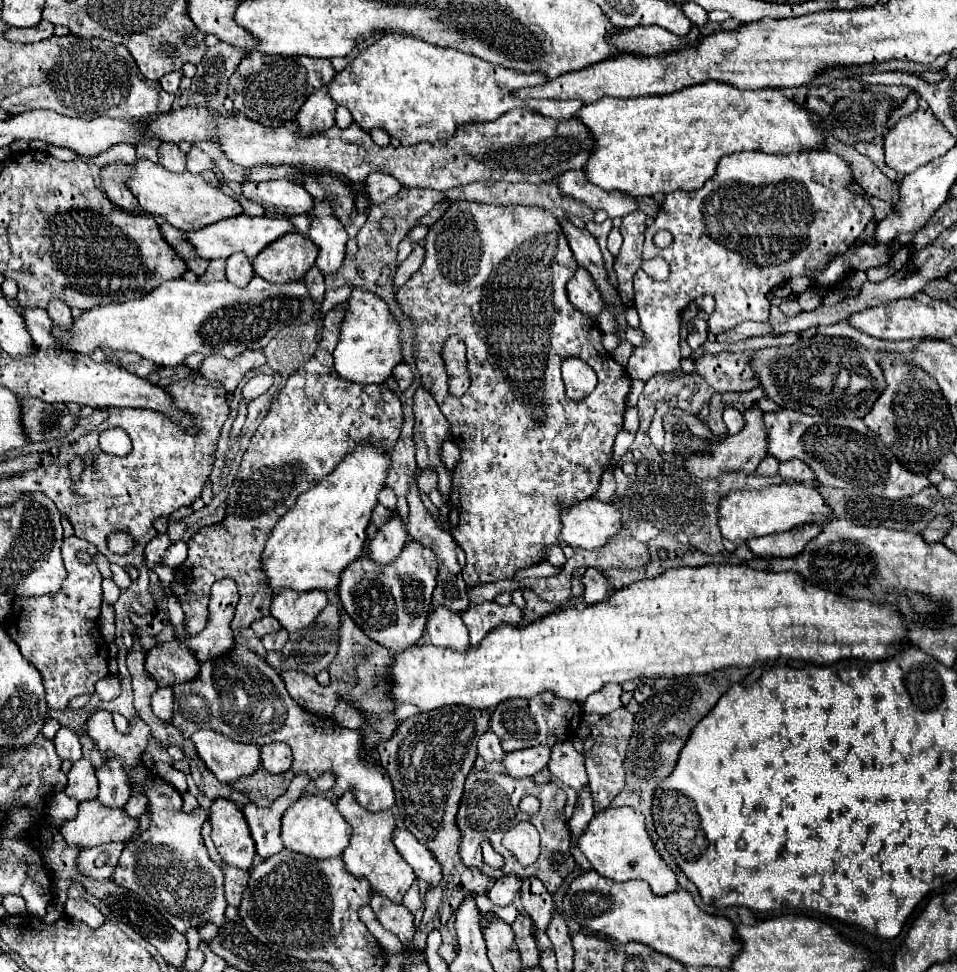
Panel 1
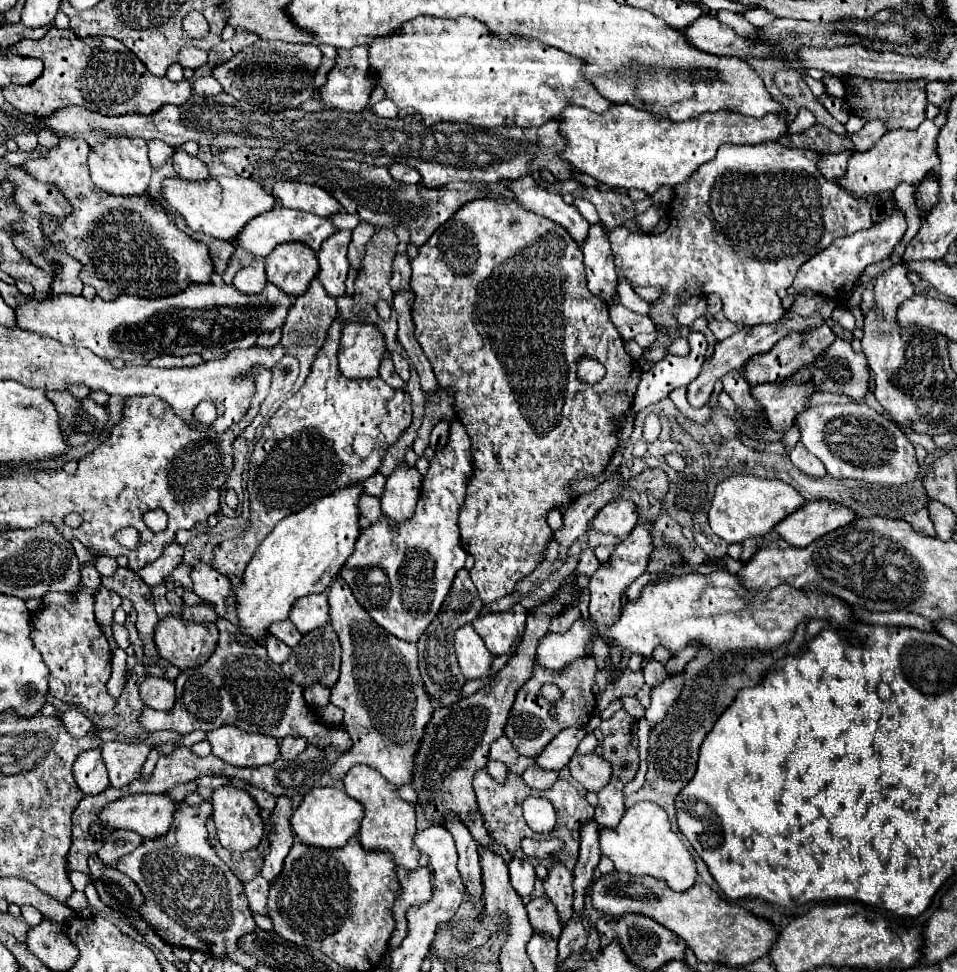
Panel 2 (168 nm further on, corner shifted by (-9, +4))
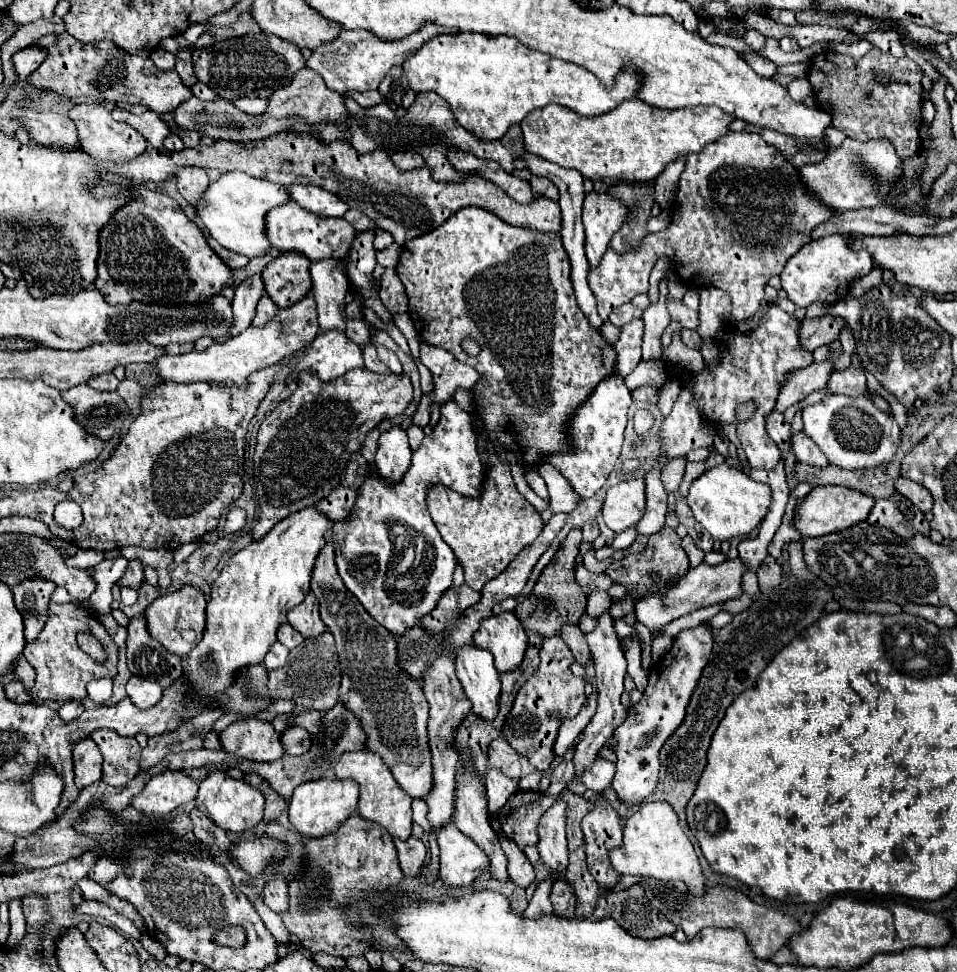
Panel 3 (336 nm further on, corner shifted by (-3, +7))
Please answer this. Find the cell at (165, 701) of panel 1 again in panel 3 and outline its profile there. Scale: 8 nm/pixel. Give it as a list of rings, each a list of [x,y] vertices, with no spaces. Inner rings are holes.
[[[132,677],[126,685],[126,693],[132,699],[132,703],[140,709],[150,709],[154,707],[160,699],[162,699],[162,687],[158,683],[140,679],[140,677]]]

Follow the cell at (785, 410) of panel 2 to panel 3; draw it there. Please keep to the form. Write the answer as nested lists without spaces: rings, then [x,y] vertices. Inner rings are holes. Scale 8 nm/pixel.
[[[822,361],[822,363],[812,363],[804,369],[796,369],[796,371],[790,371],[786,375],[786,381],[784,385],[780,387],[780,395],[776,399],[776,411],[778,413],[784,413],[788,407],[800,403],[802,399],[806,399],[812,391],[818,391],[818,389],[824,389],[826,383],[828,383],[828,377],[830,377],[830,363],[828,361]]]

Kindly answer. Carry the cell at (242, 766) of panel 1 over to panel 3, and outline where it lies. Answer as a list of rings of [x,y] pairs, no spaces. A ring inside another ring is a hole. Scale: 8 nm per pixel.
[[[240,719],[218,733],[226,753],[250,761],[276,761],[284,755],[280,735],[258,719]]]

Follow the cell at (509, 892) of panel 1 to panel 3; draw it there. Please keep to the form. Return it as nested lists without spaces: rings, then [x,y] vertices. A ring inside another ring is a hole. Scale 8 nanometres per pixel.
[[[500,835],[500,843],[502,843],[502,849],[504,849],[506,857],[508,857],[508,875],[510,875],[512,883],[516,883],[516,885],[526,889],[534,881],[534,867],[532,867],[532,863],[516,847],[516,843],[510,841],[506,835]]]

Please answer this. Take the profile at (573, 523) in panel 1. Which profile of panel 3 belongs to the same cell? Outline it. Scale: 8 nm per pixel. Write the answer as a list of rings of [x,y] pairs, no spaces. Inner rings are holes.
[[[630,479],[622,481],[608,489],[602,517],[606,525],[614,533],[622,533],[628,527],[634,527],[638,519],[644,513],[644,481],[642,479]]]

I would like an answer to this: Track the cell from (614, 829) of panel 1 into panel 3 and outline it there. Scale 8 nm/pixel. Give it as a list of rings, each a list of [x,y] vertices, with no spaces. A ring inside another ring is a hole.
[[[644,803],[624,821],[622,847],[610,851],[614,871],[620,875],[654,877],[662,881],[684,881],[694,895],[704,893],[704,875],[690,839],[684,835],[678,817],[666,803]]]

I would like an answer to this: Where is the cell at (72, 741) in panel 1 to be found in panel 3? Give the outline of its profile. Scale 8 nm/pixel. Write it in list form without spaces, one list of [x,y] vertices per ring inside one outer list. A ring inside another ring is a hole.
[[[68,701],[68,703],[64,703],[64,705],[60,707],[58,715],[62,717],[62,721],[72,721],[72,719],[76,719],[82,711],[84,711],[84,707],[82,707],[80,701]]]

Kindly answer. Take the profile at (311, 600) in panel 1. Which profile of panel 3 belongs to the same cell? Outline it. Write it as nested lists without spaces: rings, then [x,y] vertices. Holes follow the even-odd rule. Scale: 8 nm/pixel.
[[[308,593],[300,605],[288,611],[288,623],[304,637],[318,637],[326,631],[326,625],[322,623],[318,613],[318,601],[314,593]]]

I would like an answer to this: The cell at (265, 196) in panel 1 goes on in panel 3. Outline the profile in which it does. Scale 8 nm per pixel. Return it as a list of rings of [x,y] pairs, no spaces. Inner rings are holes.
[[[290,185],[288,193],[300,207],[322,217],[342,217],[348,211],[344,201],[316,185]]]

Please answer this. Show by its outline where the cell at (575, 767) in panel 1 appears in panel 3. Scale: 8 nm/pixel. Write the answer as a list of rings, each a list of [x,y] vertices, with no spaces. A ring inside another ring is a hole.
[[[600,757],[598,761],[594,761],[594,765],[590,765],[590,769],[586,769],[586,773],[582,773],[580,781],[584,783],[586,789],[602,793],[604,789],[610,787],[614,771],[616,771],[616,765],[608,759]]]

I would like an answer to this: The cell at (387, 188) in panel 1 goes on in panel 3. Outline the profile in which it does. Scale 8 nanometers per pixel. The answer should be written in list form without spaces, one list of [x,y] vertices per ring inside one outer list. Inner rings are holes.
[[[406,151],[406,153],[396,153],[392,155],[392,161],[398,169],[402,171],[410,171],[410,169],[420,169],[424,167],[424,159],[418,155],[418,153],[412,153],[412,151]]]

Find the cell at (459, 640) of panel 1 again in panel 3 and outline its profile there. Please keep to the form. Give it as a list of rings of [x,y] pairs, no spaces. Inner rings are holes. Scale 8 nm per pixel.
[[[462,645],[456,649],[456,673],[464,693],[472,703],[472,711],[490,721],[498,713],[500,675],[488,649]]]

